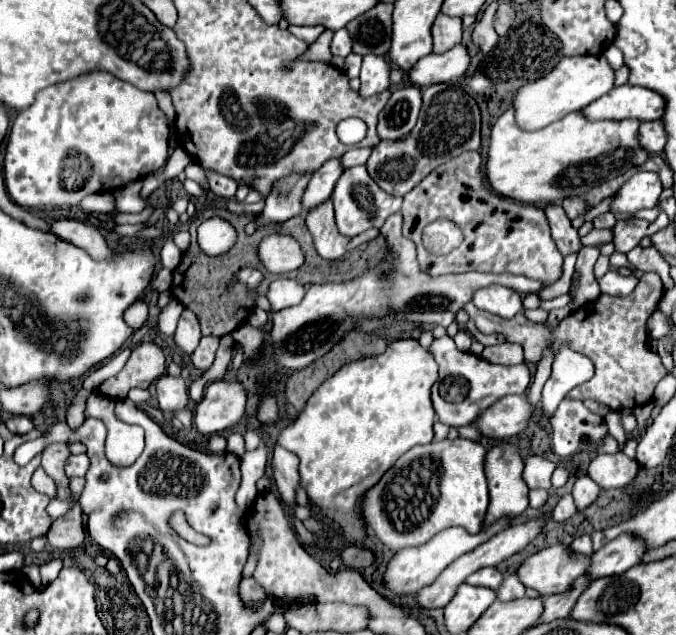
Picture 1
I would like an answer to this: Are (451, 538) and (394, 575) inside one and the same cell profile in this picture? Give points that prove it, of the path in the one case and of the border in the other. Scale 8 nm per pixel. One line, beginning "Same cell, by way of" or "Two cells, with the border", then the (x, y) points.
Same cell, by way of (403, 575)

